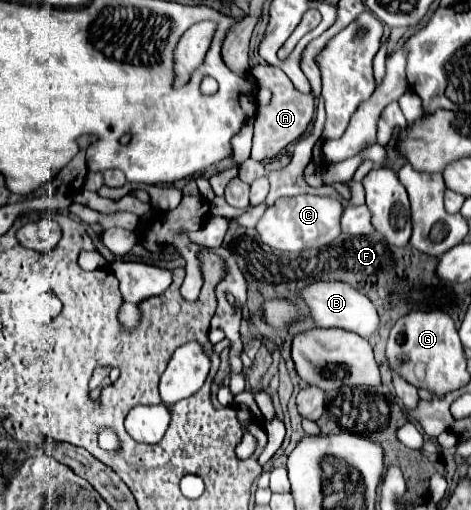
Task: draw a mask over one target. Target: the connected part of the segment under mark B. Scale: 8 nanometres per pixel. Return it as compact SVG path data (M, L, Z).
M317 281L317 283L303 287L299 291L299 295L305 301L305 305L309 309L309 317L313 319L313 323L317 327L339 327L339 329L353 331L361 337L369 337L379 325L379 315L377 315L375 305L365 295L355 291L349 283Z

